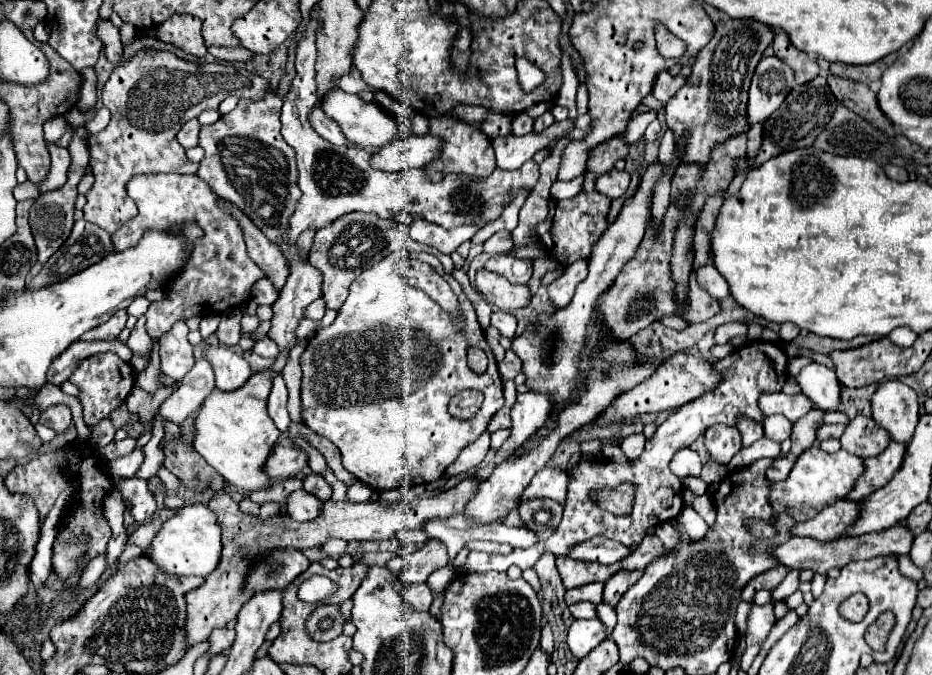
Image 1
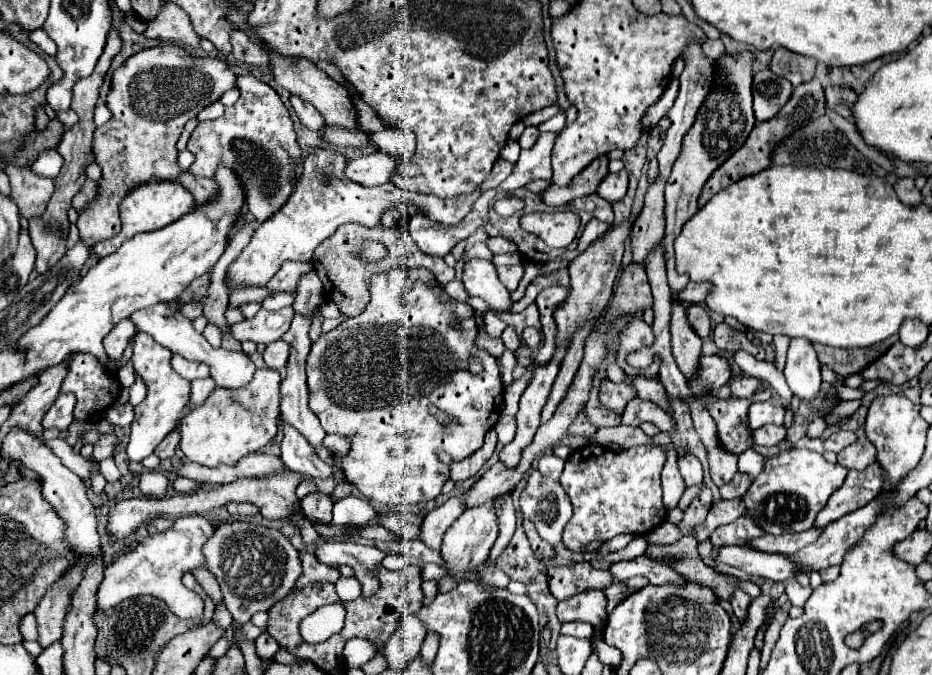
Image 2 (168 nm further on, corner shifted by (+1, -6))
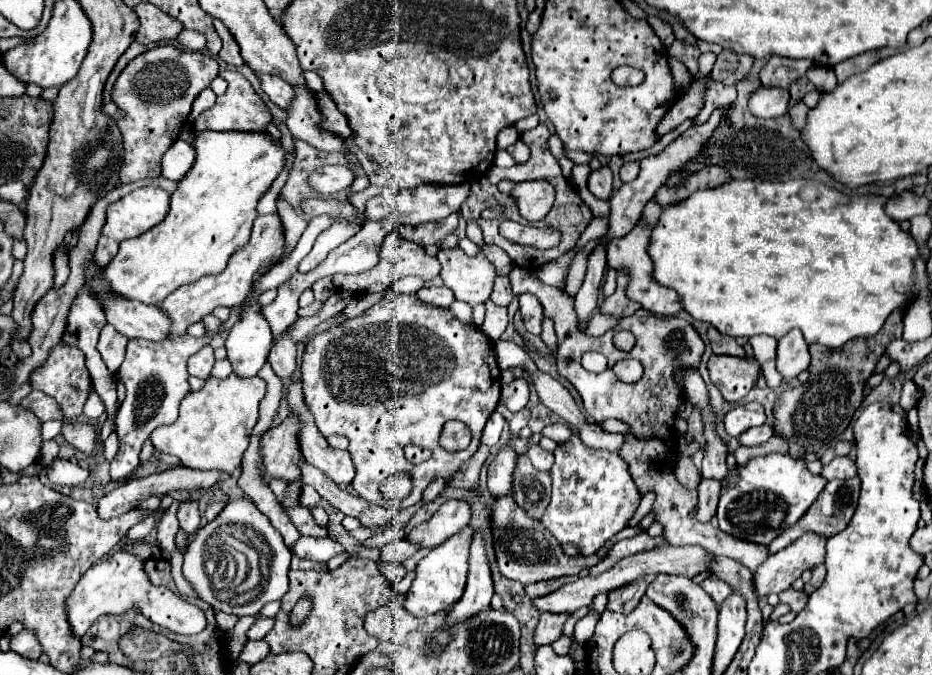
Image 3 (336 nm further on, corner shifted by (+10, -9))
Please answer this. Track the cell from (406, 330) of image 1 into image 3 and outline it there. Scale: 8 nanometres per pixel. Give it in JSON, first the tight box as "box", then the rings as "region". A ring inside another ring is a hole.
{"box":[301,288,501,508],"region":[[[387,288],[383,298],[359,318],[345,320],[343,324],[333,326],[307,342],[301,360],[301,382],[305,402],[315,416],[319,432],[323,436],[343,434],[349,438],[349,454],[355,466],[351,488],[367,502],[383,508],[393,506],[393,500],[383,498],[379,492],[381,482],[389,476],[399,472],[407,472],[411,476],[413,490],[401,500],[405,508],[417,504],[423,490],[435,478],[451,478],[463,466],[463,462],[477,452],[483,426],[497,408],[501,394],[501,370],[495,360],[493,344],[479,328],[461,324],[447,308],[419,304],[415,296],[399,294],[393,288]],[[447,420],[461,420],[469,424],[473,432],[469,448],[461,452],[447,452],[439,446],[439,434]],[[407,444],[425,446],[433,452],[433,456],[415,466],[403,456],[403,448]]]}

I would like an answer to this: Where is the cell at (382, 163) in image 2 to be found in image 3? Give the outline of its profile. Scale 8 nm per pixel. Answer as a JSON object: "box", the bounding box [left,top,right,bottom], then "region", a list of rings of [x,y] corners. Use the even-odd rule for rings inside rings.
{"box":[309,166,355,196],"region":[[[323,166],[315,170],[309,178],[309,186],[315,188],[323,196],[331,196],[335,192],[351,188],[355,180],[355,172],[349,166]]]}

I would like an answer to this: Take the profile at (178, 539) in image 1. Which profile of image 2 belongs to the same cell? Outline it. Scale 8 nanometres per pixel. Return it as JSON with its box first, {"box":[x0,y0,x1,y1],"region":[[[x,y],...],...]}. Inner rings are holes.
{"box":[96,515,214,619],"region":[[[184,515],[176,519],[172,529],[158,535],[148,535],[144,541],[136,545],[136,549],[120,555],[114,563],[106,567],[104,581],[96,591],[96,607],[106,611],[126,599],[150,595],[164,601],[170,613],[176,615],[178,619],[200,619],[204,612],[203,600],[182,585],[182,575],[186,571],[192,571],[194,567],[204,565],[202,545],[212,537],[212,533],[214,527],[206,517]]]}

